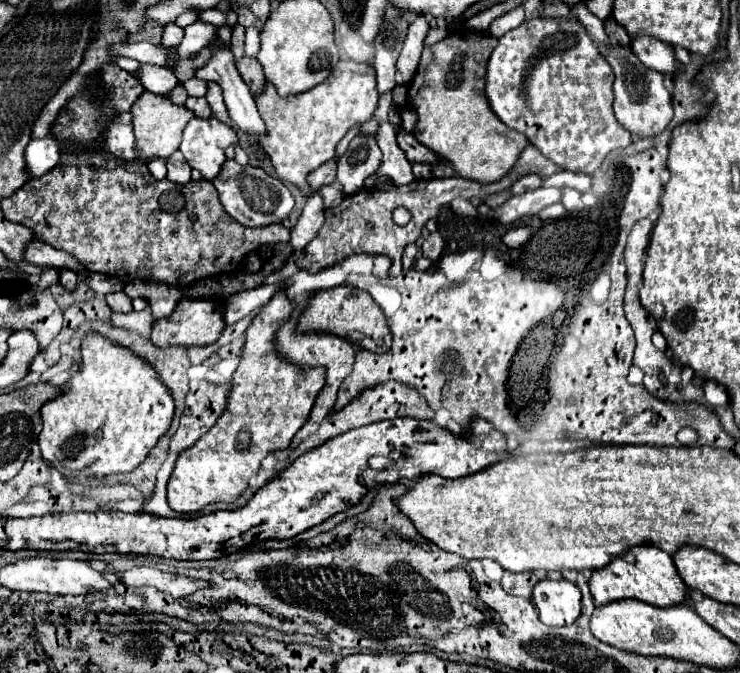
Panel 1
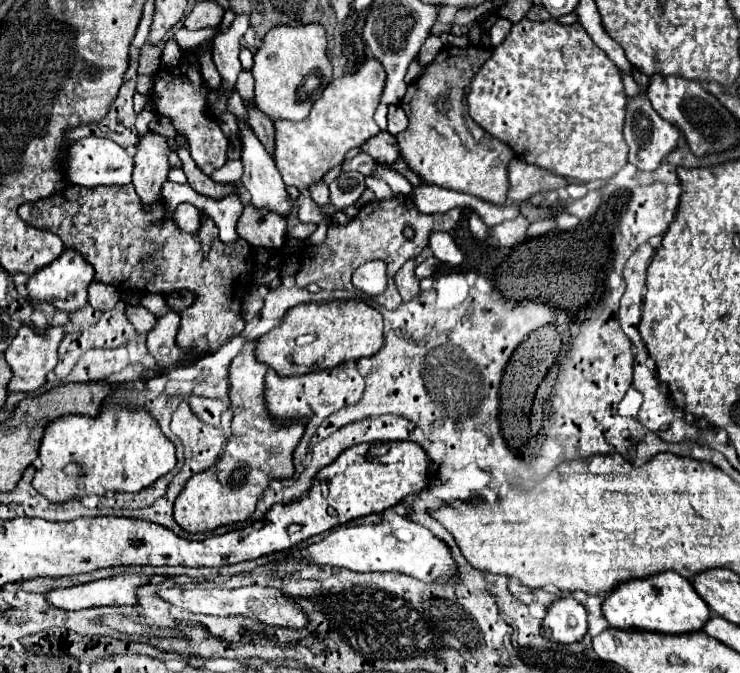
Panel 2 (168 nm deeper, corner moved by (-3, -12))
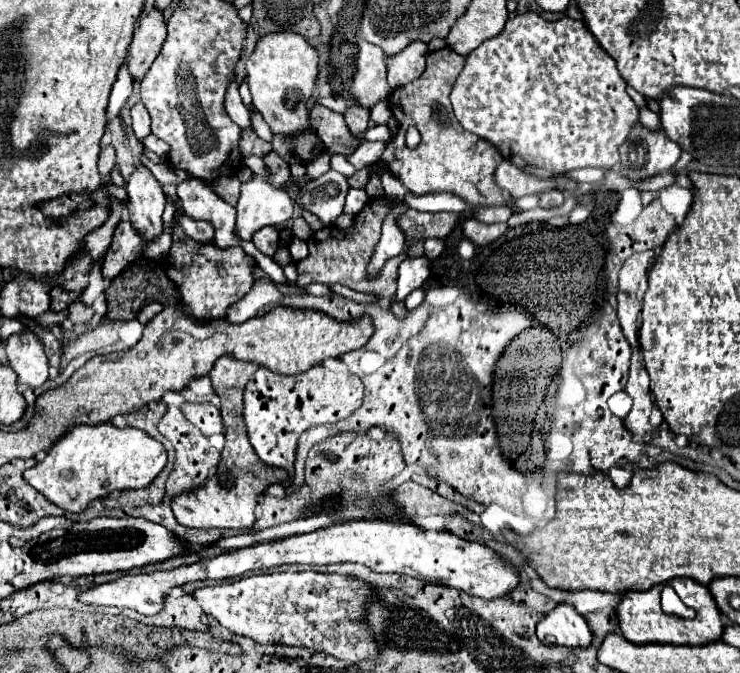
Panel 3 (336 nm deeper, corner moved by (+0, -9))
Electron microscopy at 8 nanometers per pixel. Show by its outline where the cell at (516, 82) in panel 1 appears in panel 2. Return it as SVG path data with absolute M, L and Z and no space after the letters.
M521 20L517 24L513 24L509 36L505 38L505 42L497 48L493 48L493 54L491 58L483 64L483 68L475 74L473 82L471 82L471 92L467 96L467 104L469 104L469 114L471 118L483 128L487 130L491 136L499 138L501 142L509 144L517 158L529 162L529 164L537 164L553 174L559 174L559 176L565 176L565 178L577 178L579 182L595 182L595 180L601 180L601 182L607 182L611 176L615 176L625 164L627 164L627 144L625 144L625 138L623 138L623 120L625 120L625 102L627 102L627 96L625 96L625 90L623 90L623 82L621 82L621 74L619 74L619 68L609 60L609 56L591 40L591 36L585 32L585 28L581 24L571 24L571 26L565 26L565 24L559 24L555 20L551 22L531 22L531 20Z

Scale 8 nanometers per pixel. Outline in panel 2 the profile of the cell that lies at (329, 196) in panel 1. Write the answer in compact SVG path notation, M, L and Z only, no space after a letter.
M325 182L315 184L315 188L311 190L311 196L313 196L313 200L315 200L319 206L329 206L329 204L331 204L331 202L329 202L329 186L327 186Z

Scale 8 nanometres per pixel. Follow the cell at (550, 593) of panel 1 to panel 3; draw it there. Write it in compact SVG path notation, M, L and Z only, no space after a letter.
M556 605L538 625L536 635L544 645L562 647L588 647L592 643L592 631L586 619L572 605Z

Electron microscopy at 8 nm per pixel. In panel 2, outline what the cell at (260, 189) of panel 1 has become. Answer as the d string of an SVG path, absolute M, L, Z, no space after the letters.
M243 202L243 214L237 220L239 238L251 246L279 248L285 240L287 216L275 216L275 212L255 212L251 202Z

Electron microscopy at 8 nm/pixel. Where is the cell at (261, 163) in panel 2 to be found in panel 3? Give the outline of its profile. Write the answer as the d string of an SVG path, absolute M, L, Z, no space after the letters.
M251 156L244 159L244 163L254 171L254 179L248 183L242 183L242 195L240 195L240 201L236 207L238 209L236 235L242 241L250 241L252 233L256 233L258 229L262 229L266 225L280 225L280 223L288 221L292 217L294 203L284 189L276 189L274 185L268 183L268 169L266 169L262 158Z

